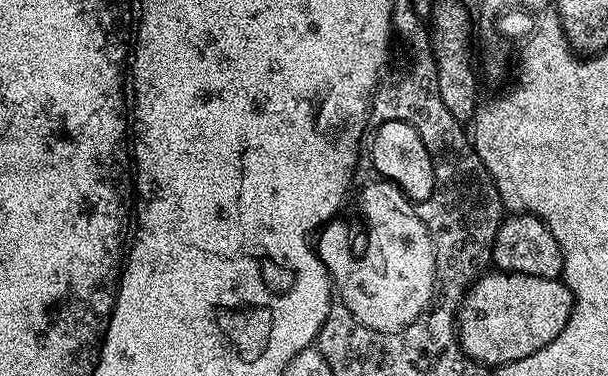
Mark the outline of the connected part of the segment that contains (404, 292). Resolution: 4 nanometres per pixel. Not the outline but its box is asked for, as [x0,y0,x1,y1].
[315,180,431,331]

